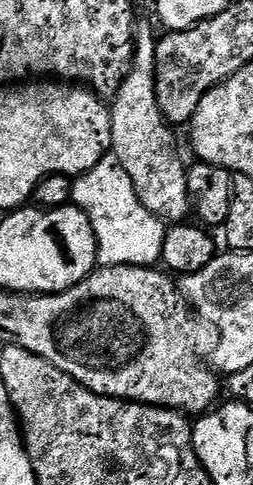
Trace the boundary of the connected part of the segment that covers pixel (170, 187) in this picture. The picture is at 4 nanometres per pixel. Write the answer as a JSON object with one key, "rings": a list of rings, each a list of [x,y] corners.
{"rings":[[[144,26],[136,29],[136,49],[132,55],[132,65],[118,90],[118,94],[111,97],[110,111],[112,113],[112,146],[110,152],[122,162],[122,167],[130,176],[134,190],[146,210],[154,213],[165,222],[184,222],[190,216],[190,201],[188,198],[188,168],[180,161],[176,148],[172,143],[176,136],[173,125],[160,113],[158,94],[156,93],[156,45],[157,33],[152,33]]]}

